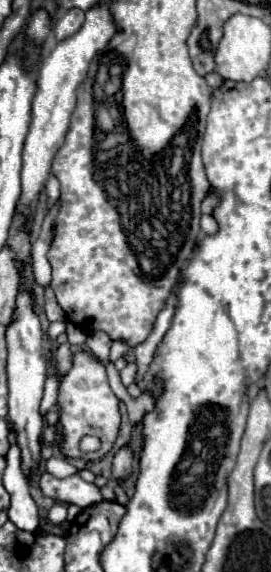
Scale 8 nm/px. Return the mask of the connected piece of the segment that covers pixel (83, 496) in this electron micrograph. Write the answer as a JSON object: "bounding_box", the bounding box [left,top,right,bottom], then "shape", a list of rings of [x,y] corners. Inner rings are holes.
{"bounding_box":[41,474,103,508],"shape":[[[41,474],[41,490],[45,496],[55,498],[63,504],[75,504],[79,508],[93,506],[103,500],[99,488],[95,484],[85,482],[79,474],[69,478],[55,478],[51,474]]]}

